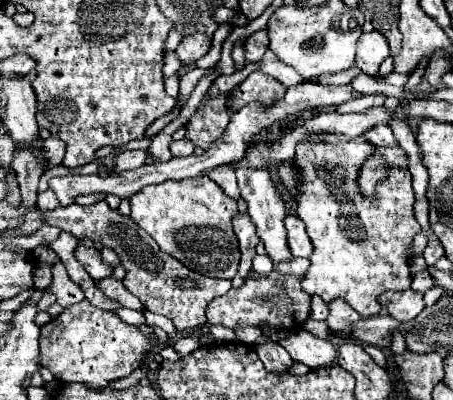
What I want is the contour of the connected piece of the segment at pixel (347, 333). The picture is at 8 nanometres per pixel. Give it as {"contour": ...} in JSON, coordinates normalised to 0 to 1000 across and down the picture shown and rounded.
{"contour":[[[735,750],[735,760],[726,760],[726,795],[717,805],[735,830],[753,835],[757,845],[775,845],[775,815],[792,795],[797,790],[770,760],[762,760],[757,750]]]}

